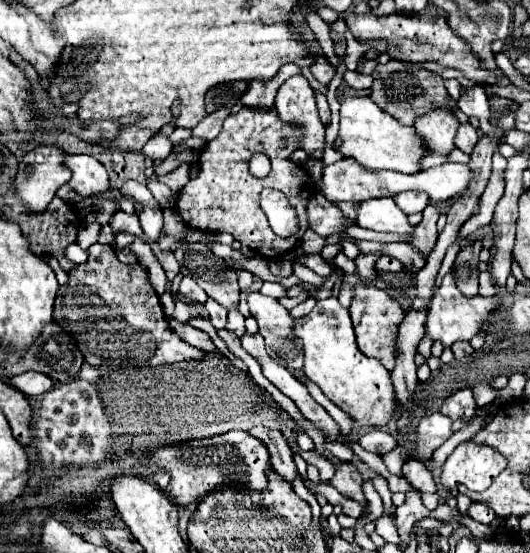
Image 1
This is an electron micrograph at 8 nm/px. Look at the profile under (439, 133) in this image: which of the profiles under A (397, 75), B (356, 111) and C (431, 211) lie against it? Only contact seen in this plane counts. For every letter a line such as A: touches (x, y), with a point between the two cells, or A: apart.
A: touches (428, 111)
B: touches (422, 138)
C: apart

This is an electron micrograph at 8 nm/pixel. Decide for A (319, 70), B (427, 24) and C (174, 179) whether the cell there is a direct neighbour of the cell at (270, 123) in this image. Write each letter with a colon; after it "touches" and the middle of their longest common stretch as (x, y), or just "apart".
A: apart
B: apart
C: touches (183, 186)

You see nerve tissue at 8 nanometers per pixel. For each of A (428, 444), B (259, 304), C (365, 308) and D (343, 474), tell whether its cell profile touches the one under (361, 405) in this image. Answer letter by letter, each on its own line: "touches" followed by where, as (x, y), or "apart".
A: apart
B: touches (302, 343)
C: touches (361, 350)
D: apart

